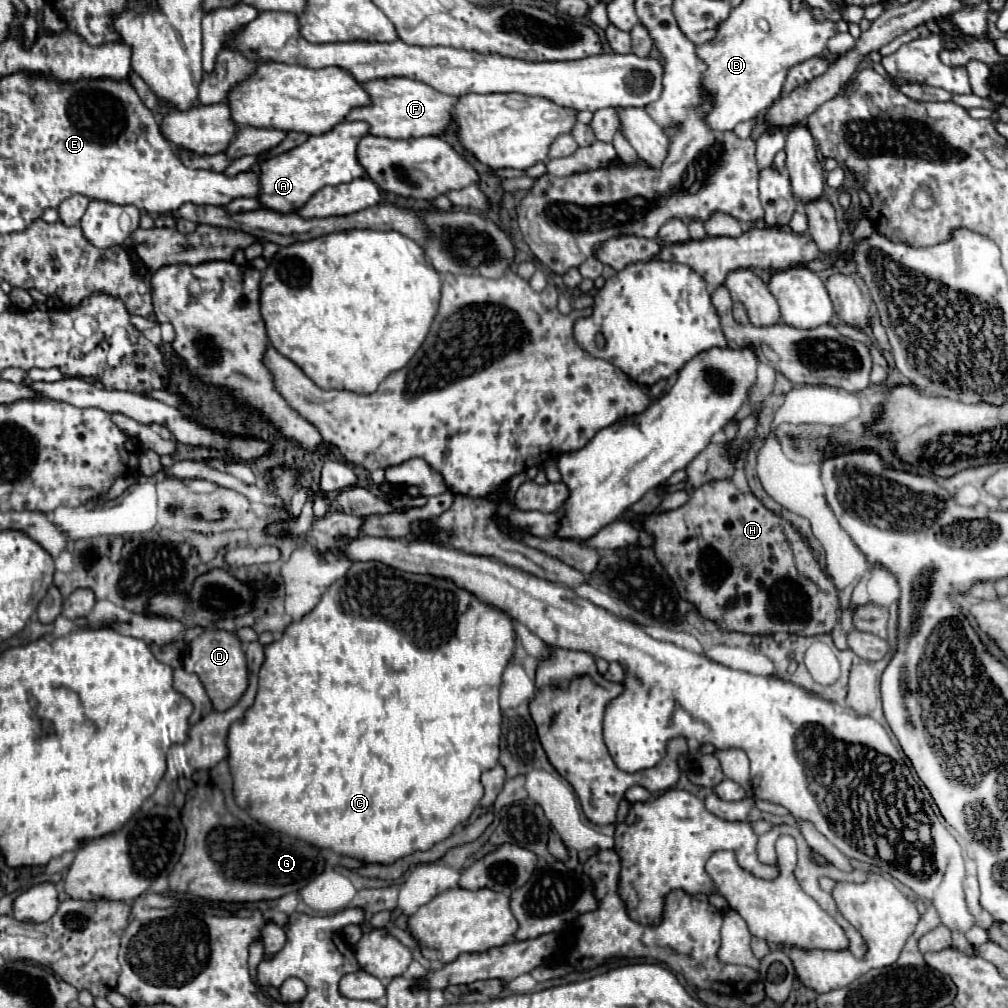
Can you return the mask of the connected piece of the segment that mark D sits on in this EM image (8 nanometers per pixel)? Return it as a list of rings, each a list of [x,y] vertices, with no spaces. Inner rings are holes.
[[[205,631],[195,641],[191,641],[189,647],[187,669],[201,679],[215,711],[231,709],[247,689],[247,659],[241,641],[227,631]]]

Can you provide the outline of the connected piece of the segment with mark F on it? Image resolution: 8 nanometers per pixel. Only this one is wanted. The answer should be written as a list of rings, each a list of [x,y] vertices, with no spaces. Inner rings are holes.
[[[393,77],[393,79],[369,81],[365,83],[365,89],[369,91],[369,95],[373,95],[373,103],[369,107],[353,109],[347,121],[369,123],[371,135],[379,135],[387,139],[443,135],[453,123],[453,111],[457,105],[457,97],[445,95],[427,83],[407,79],[407,77]]]

